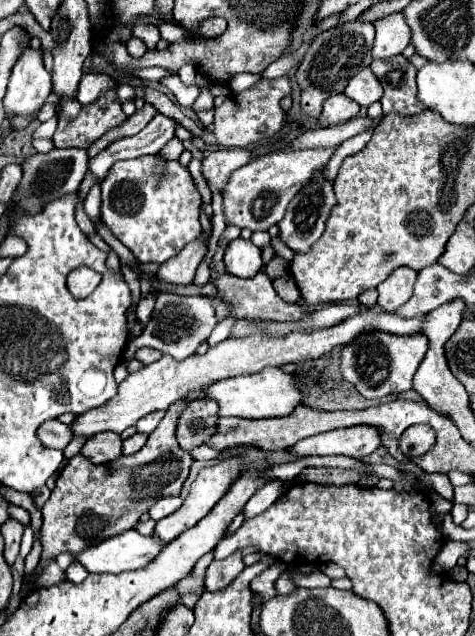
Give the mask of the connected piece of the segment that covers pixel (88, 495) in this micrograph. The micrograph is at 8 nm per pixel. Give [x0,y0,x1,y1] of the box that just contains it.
[43,387,207,557]

